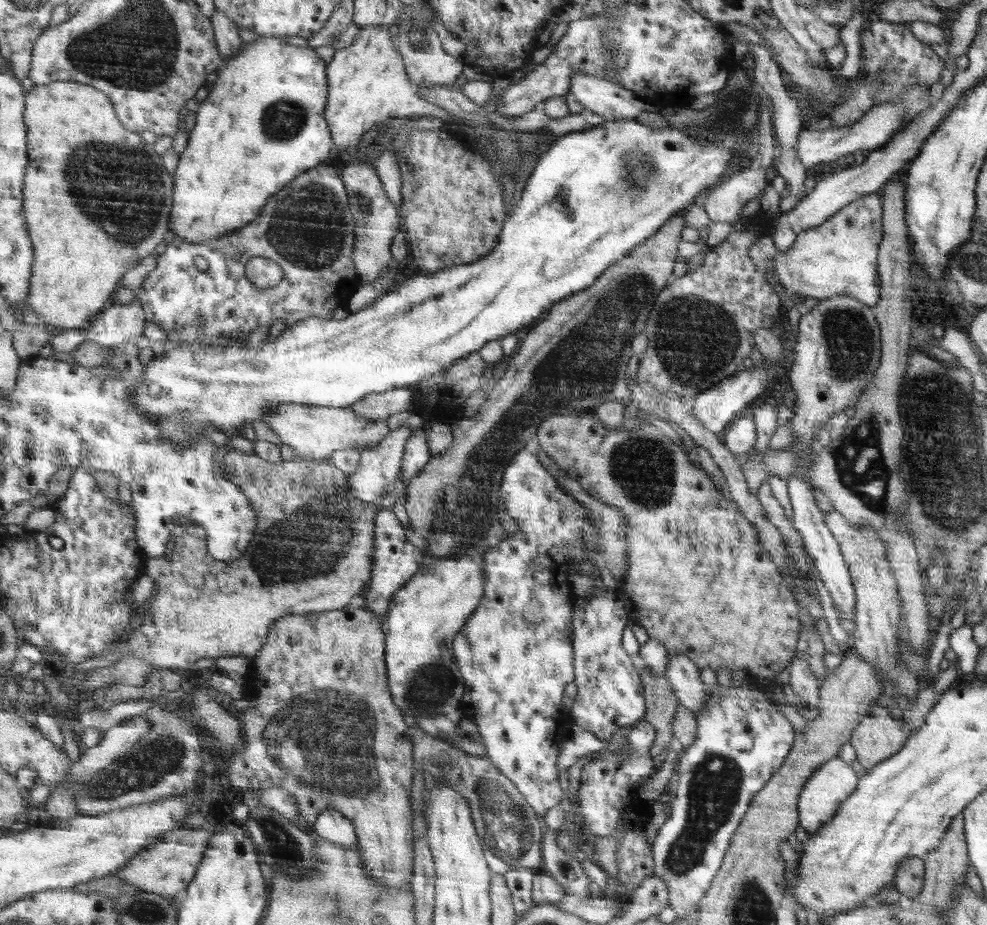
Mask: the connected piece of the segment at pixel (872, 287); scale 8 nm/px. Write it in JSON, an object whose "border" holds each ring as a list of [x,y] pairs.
{"border":[[[867,192],[859,196],[857,200],[851,200],[841,210],[837,210],[833,216],[829,216],[823,224],[809,228],[805,232],[799,232],[791,244],[789,250],[781,252],[777,250],[773,254],[773,260],[769,264],[771,276],[775,276],[777,284],[785,290],[787,296],[797,294],[799,298],[815,298],[825,300],[837,294],[853,296],[859,302],[865,302],[867,306],[873,306],[879,302],[879,268],[875,268],[875,254],[879,254],[877,244],[881,244],[881,206],[875,192]]]}

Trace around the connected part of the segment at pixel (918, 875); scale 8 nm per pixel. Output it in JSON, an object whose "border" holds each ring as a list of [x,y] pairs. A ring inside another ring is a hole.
{"border":[[[905,858],[893,874],[893,886],[899,890],[905,898],[917,898],[923,888],[923,876],[925,876],[925,864],[921,858]]]}

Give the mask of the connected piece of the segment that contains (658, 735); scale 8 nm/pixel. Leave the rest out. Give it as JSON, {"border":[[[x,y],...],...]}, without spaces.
{"border":[[[639,672],[643,682],[643,694],[645,694],[645,724],[651,724],[655,728],[655,746],[651,746],[651,756],[657,756],[663,750],[669,750],[669,744],[673,740],[673,720],[677,714],[679,698],[673,694],[673,686],[669,680],[653,678],[649,672]]]}

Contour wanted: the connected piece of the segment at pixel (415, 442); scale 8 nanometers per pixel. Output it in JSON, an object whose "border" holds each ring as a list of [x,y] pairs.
{"border":[[[425,428],[417,430],[409,438],[409,444],[407,444],[407,450],[405,450],[405,458],[403,458],[403,474],[401,476],[405,480],[417,478],[427,468],[427,464],[431,460],[433,460],[433,456],[431,456],[431,450],[429,450],[429,440],[425,436]]]}

